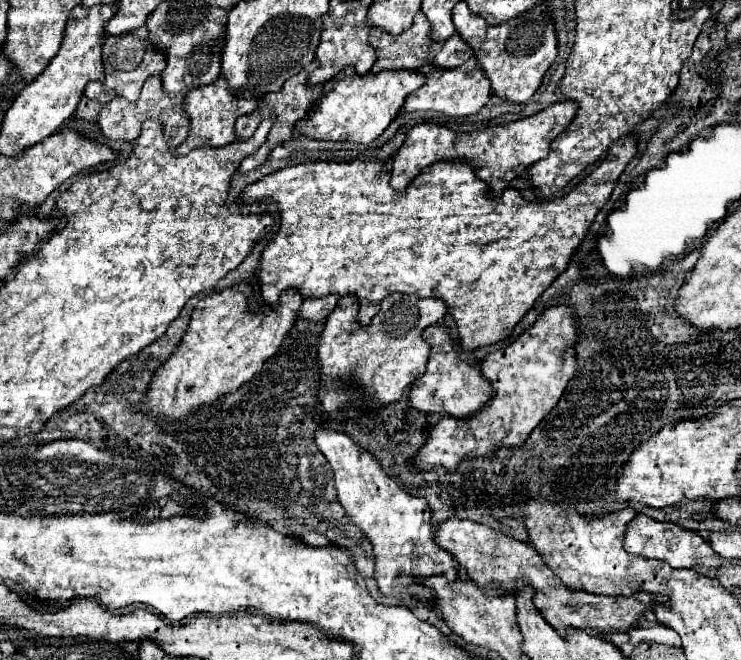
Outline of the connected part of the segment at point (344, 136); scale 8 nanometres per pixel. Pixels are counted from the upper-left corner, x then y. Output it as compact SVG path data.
M342 70L336 78L324 84L324 94L320 102L314 106L312 114L300 122L296 122L294 130L302 136L314 140L332 140L332 142L374 142L388 124L396 118L404 98L418 90L424 84L424 76L412 70L382 70L380 74L364 74L358 76L356 70Z

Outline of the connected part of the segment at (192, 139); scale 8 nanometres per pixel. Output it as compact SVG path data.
M220 78L216 82L212 82L212 86L204 86L204 90L192 90L192 94L186 94L186 100L184 100L184 112L190 118L188 138L174 150L174 154L186 156L194 148L204 148L204 146L218 148L218 146L230 144L234 140L236 118L242 114L250 114L256 106L258 106L258 102L234 96L232 90L228 90L228 86L224 86L224 82L220 82Z

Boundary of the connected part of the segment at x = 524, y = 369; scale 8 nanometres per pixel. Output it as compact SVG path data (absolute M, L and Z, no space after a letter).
M566 306L548 308L528 330L512 344L488 354L479 368L491 383L494 396L482 410L464 418L442 416L430 430L424 446L412 456L414 470L432 470L444 466L456 470L466 458L488 456L504 446L522 446L540 420L556 406L564 386L576 370L574 358L576 320Z

